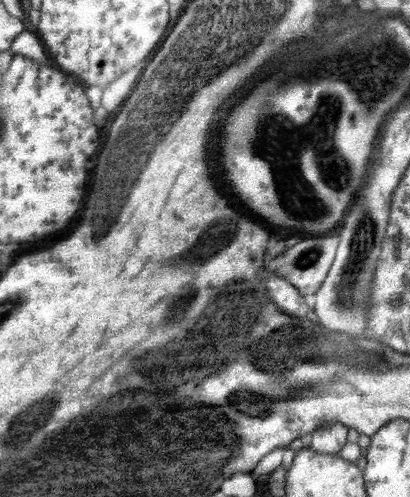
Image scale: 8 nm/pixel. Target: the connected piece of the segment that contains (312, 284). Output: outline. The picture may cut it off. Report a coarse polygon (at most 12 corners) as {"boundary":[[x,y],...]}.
{"boundary":[[338,236],[303,238],[268,272],[314,295],[334,262]]}

